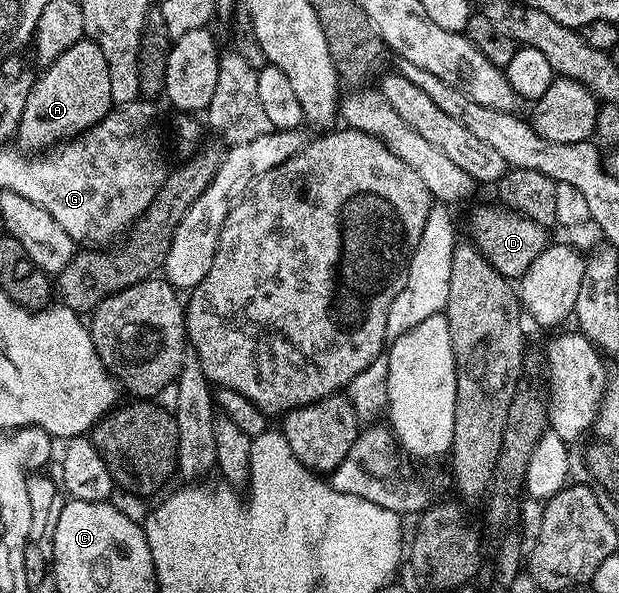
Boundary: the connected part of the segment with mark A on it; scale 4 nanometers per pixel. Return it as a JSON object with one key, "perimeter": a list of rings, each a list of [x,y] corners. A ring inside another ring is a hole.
{"perimeter":[[[82,40],[65,48],[42,73],[31,86],[17,131],[18,145],[27,152],[43,152],[66,139],[84,134],[113,108],[109,64],[105,64],[105,55],[95,42]]]}

